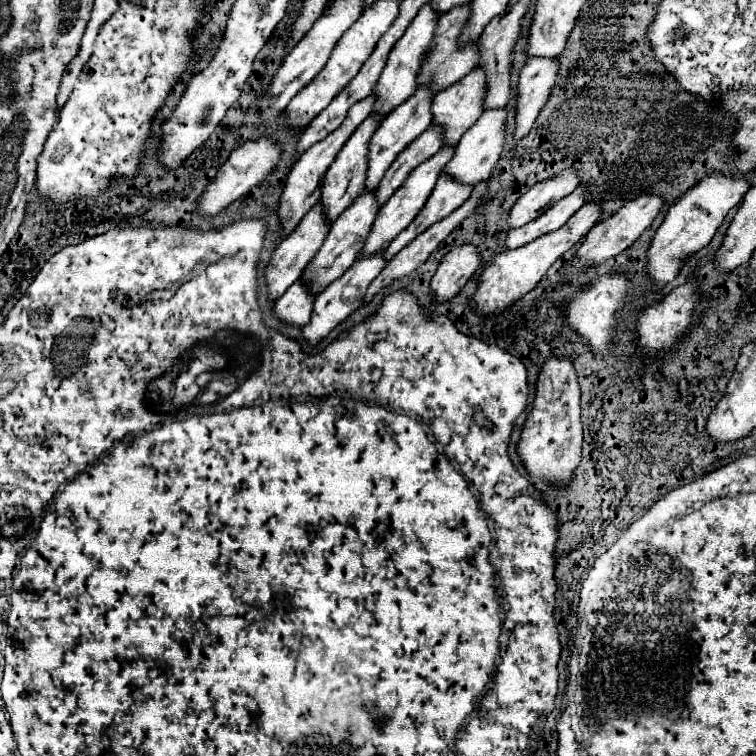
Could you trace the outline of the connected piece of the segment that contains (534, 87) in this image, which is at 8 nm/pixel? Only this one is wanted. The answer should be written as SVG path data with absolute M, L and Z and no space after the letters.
M533 57L521 71L519 77L519 101L517 101L517 129L515 139L523 139L541 107L547 103L559 75L557 57Z

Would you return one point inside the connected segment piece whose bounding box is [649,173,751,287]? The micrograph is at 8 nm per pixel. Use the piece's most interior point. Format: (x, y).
(689, 224)

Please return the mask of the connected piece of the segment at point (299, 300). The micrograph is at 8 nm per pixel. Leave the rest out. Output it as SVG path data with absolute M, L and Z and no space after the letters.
M295 281L275 303L275 315L291 325L307 325L317 293L305 281Z

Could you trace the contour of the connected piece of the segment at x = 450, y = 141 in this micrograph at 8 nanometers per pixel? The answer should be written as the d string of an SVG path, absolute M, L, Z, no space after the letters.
M483 67L473 69L469 75L465 75L461 81L457 81L455 85L449 85L447 89L439 91L433 99L433 123L441 125L445 131L445 145L455 145L461 135L475 125L475 121L483 115L485 111L485 95L487 95L487 75Z

